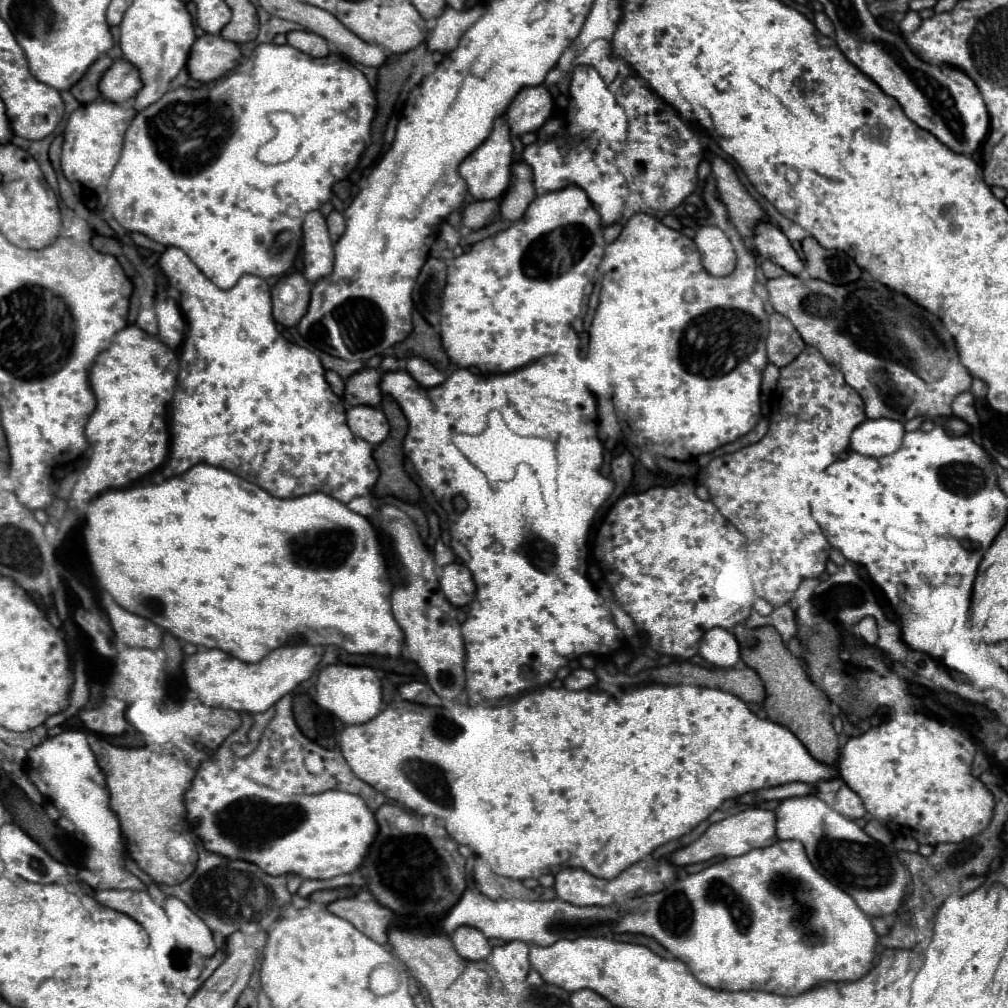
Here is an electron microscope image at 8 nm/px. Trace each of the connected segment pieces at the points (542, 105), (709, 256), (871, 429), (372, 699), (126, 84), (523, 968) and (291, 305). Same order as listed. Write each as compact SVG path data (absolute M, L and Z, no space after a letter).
M525 87L507 109L507 121L513 135L537 131L553 114L554 101L547 87Z
M701 227L695 235L695 245L701 253L703 267L711 275L725 277L735 269L735 251L719 227Z
M867 419L853 431L851 449L869 457L885 457L901 447L903 435L905 427L899 421Z
M329 665L317 677L317 705L341 719L345 725L367 723L381 711L381 681L371 667Z
M125 59L115 61L113 67L103 75L99 83L101 95L115 103L129 103L131 99L135 99L141 87L143 83L141 83L137 67Z
M511 941L499 947L493 947L489 965L493 971L509 983L521 983L527 979L531 969L529 965L529 945L523 941Z
M302 273L282 276L272 288L272 313L283 327L295 327L307 313L311 297L311 285Z

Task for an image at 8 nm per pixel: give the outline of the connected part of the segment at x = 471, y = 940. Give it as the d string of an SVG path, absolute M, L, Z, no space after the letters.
M459 927L451 935L451 941L453 941L457 953L463 959L469 959L469 961L487 959L489 953L491 953L491 947L489 947L487 937L481 931L473 929L473 927Z

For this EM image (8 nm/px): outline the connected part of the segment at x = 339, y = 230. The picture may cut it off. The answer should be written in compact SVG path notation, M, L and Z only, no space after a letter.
M331 211L331 215L327 217L327 225L329 225L329 233L333 241L337 241L345 231L345 219L339 211Z

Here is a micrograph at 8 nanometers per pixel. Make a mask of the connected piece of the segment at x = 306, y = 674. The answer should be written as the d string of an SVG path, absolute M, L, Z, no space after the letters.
M291 645L271 651L259 663L243 663L219 649L201 649L187 655L183 661L183 675L187 687L197 693L199 701L209 707L233 709L239 713L263 713L273 707L283 695L291 693L299 683L307 681L319 665L323 647Z

